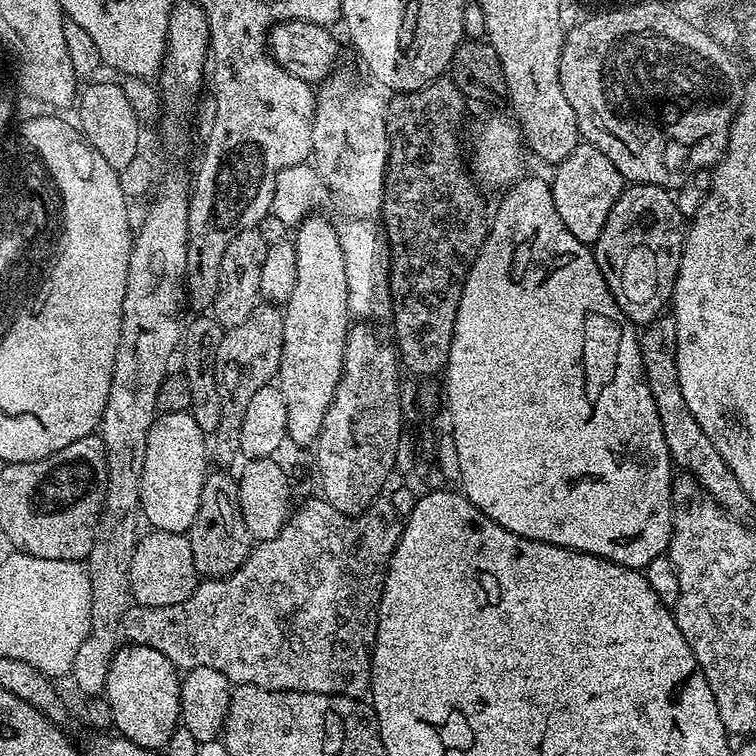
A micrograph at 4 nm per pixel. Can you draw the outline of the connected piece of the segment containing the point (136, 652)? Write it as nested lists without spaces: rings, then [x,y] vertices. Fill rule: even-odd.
[[[129,643],[117,648],[110,662],[108,681],[104,687],[110,710],[113,711],[115,731],[138,746],[162,750],[166,742],[170,742],[170,734],[174,734],[174,730],[180,724],[181,679],[178,669],[163,654],[158,654],[158,650],[150,650],[150,646]]]

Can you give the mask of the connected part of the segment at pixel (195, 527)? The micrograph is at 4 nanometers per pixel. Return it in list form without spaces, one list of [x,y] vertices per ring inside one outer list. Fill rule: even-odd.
[[[228,470],[209,471],[202,486],[202,498],[198,502],[198,514],[186,535],[190,550],[194,550],[194,566],[197,573],[204,578],[219,578],[236,572],[252,553],[254,541],[242,522],[242,510],[237,477]]]

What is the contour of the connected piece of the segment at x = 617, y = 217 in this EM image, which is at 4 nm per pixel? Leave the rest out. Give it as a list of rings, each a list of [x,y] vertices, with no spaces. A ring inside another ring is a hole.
[[[629,183],[614,202],[614,210],[610,210],[610,218],[596,239],[594,255],[622,314],[633,324],[647,326],[669,307],[685,235],[685,213],[678,210],[669,189]]]

